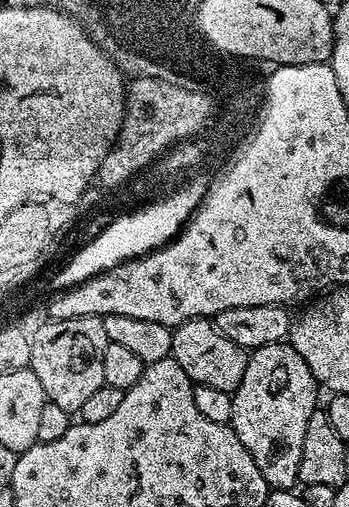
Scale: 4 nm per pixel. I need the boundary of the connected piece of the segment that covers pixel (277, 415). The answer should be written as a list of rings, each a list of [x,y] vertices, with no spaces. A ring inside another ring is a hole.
[[[287,342],[257,347],[249,354],[246,373],[242,373],[242,381],[231,392],[234,413],[230,426],[238,441],[246,445],[250,457],[254,457],[254,465],[266,477],[269,488],[297,486],[306,425],[318,409],[316,390],[318,384],[310,365]]]

